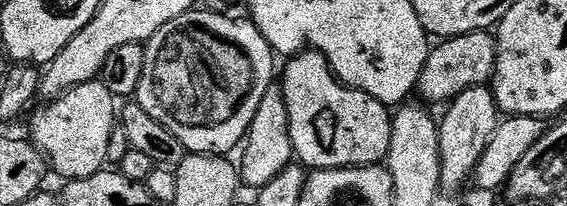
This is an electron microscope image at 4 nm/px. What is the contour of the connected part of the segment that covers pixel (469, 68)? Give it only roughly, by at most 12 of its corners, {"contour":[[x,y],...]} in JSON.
{"contour":[[482,29],[438,42],[418,96],[449,103],[490,86],[496,34]]}

